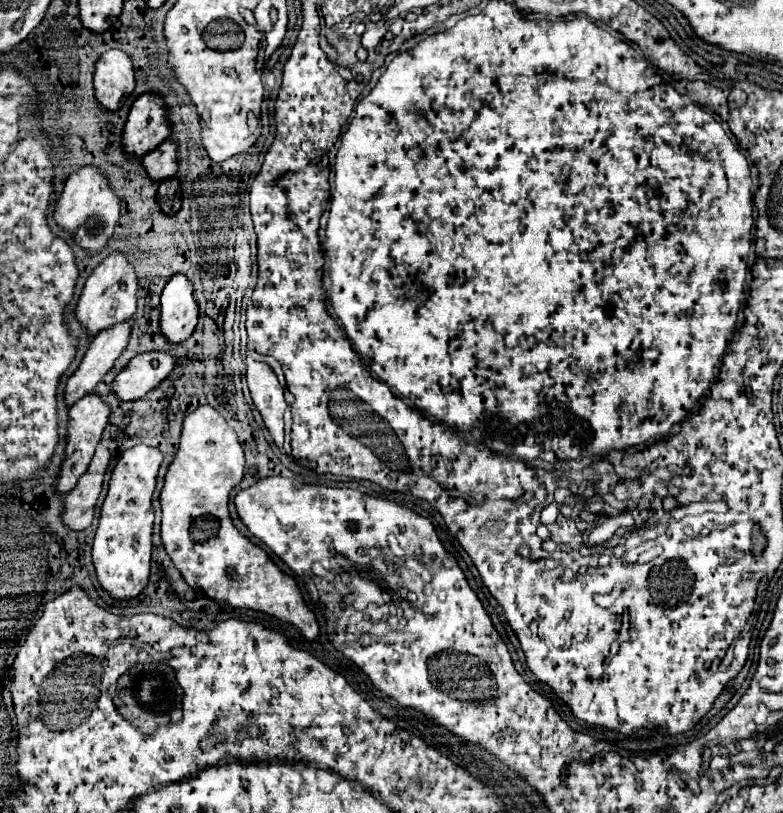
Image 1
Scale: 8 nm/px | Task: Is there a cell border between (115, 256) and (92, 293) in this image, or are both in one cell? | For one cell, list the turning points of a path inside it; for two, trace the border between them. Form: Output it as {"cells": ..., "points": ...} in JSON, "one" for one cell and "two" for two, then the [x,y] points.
{"cells":"one","points":[[110,271]]}

